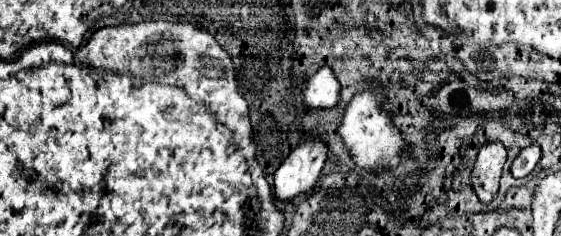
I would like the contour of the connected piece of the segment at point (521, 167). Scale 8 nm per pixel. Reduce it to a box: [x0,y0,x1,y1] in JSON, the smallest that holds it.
[510,144,542,178]

